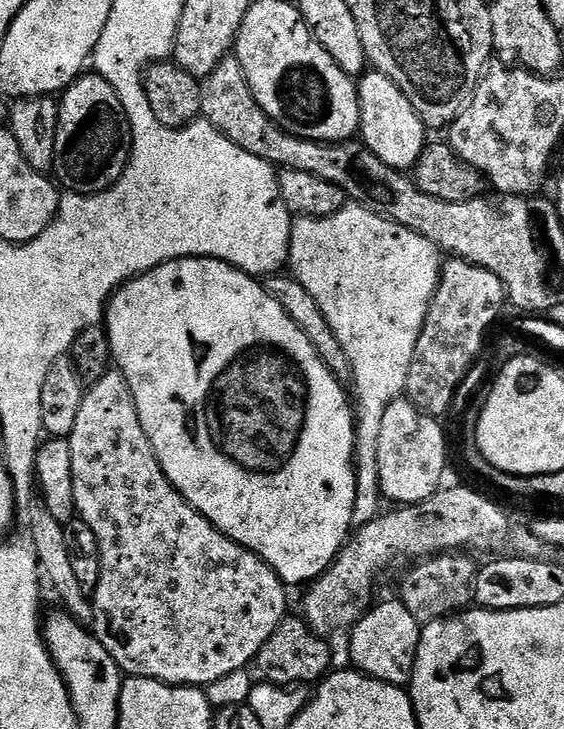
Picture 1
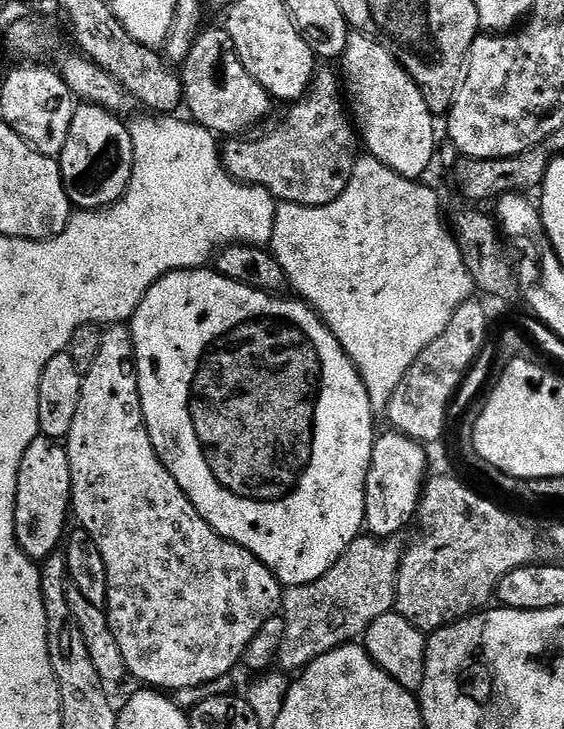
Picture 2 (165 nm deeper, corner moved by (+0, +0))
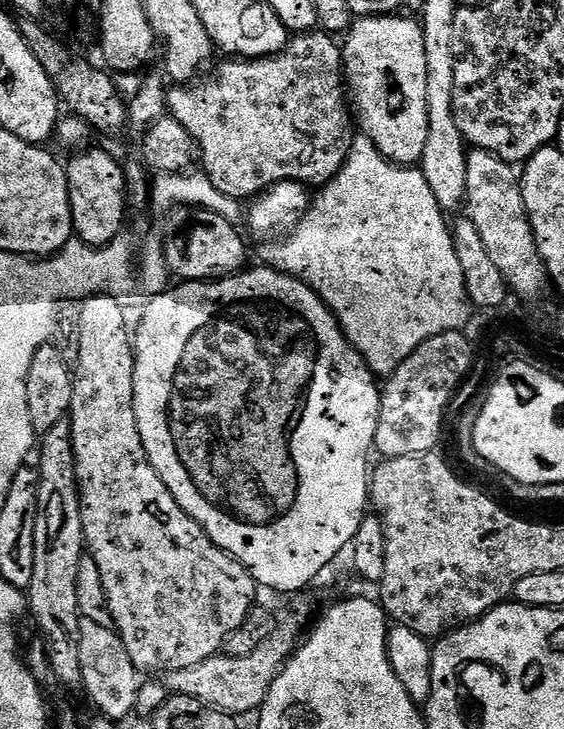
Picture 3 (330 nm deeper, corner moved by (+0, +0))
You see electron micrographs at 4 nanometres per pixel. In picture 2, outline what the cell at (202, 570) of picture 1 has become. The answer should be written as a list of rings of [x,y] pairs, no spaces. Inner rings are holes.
[[[127,323],[109,324],[101,331],[101,345],[98,346],[98,355],[90,366],[83,369],[80,381],[80,397],[78,410],[74,413],[74,426],[70,426],[70,434],[66,441],[68,457],[70,458],[70,478],[72,479],[72,506],[71,515],[79,527],[90,538],[94,538],[94,546],[98,546],[98,554],[102,554],[102,562],[106,562],[106,578],[108,579],[108,625],[114,634],[114,642],[118,642],[118,650],[122,650],[122,658],[128,667],[128,676],[131,679],[141,680],[141,685],[153,690],[167,690],[177,694],[187,687],[196,687],[210,681],[229,675],[235,664],[239,665],[244,658],[244,647],[254,638],[266,617],[273,611],[272,608],[281,603],[282,585],[276,575],[250,550],[230,542],[219,536],[198,514],[198,510],[186,498],[186,494],[174,482],[170,470],[158,458],[154,446],[150,442],[150,434],[144,425],[142,402],[138,390],[138,374],[136,373],[136,347],[132,345],[132,329]]]

